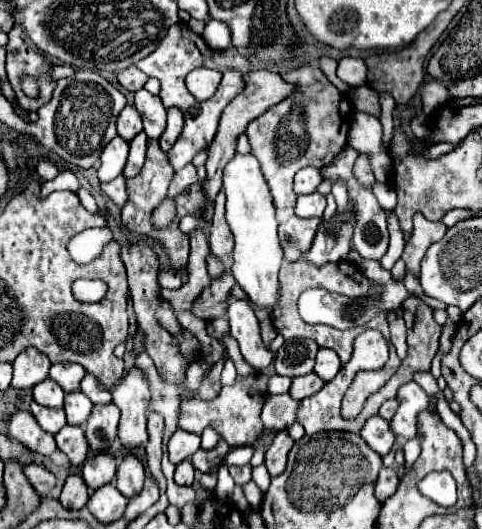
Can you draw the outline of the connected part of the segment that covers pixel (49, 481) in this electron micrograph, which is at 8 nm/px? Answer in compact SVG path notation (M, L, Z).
M32 464L28 468L24 468L24 474L26 478L30 480L30 484L34 486L34 490L42 496L46 496L54 486L56 486L56 476L52 472L48 472L44 466L38 466L38 464Z

